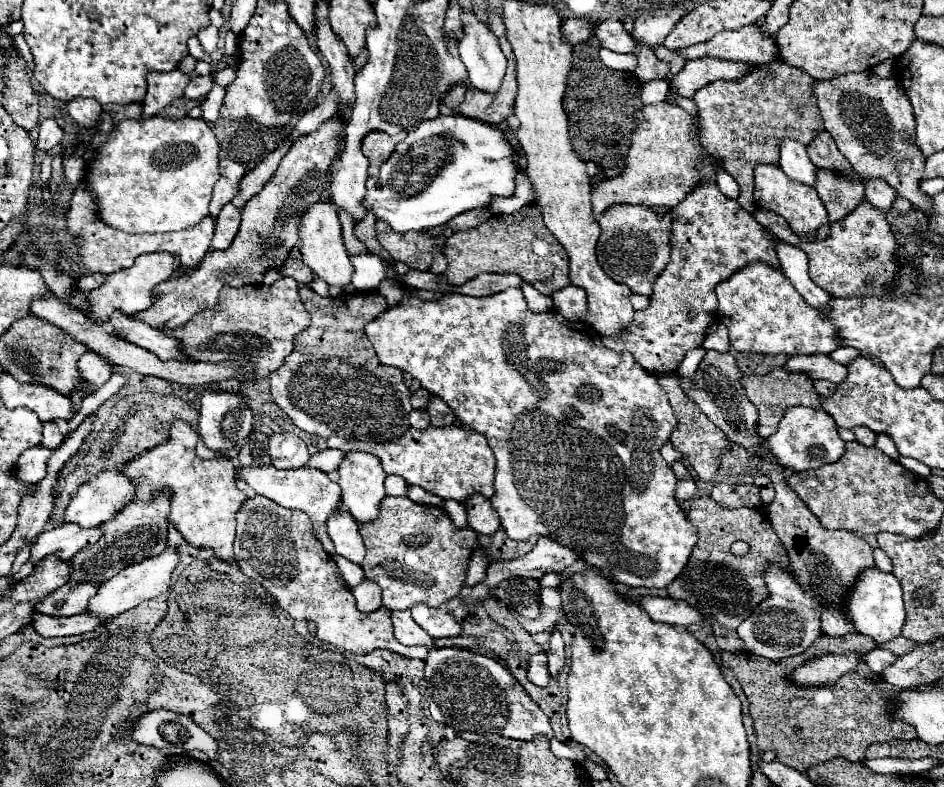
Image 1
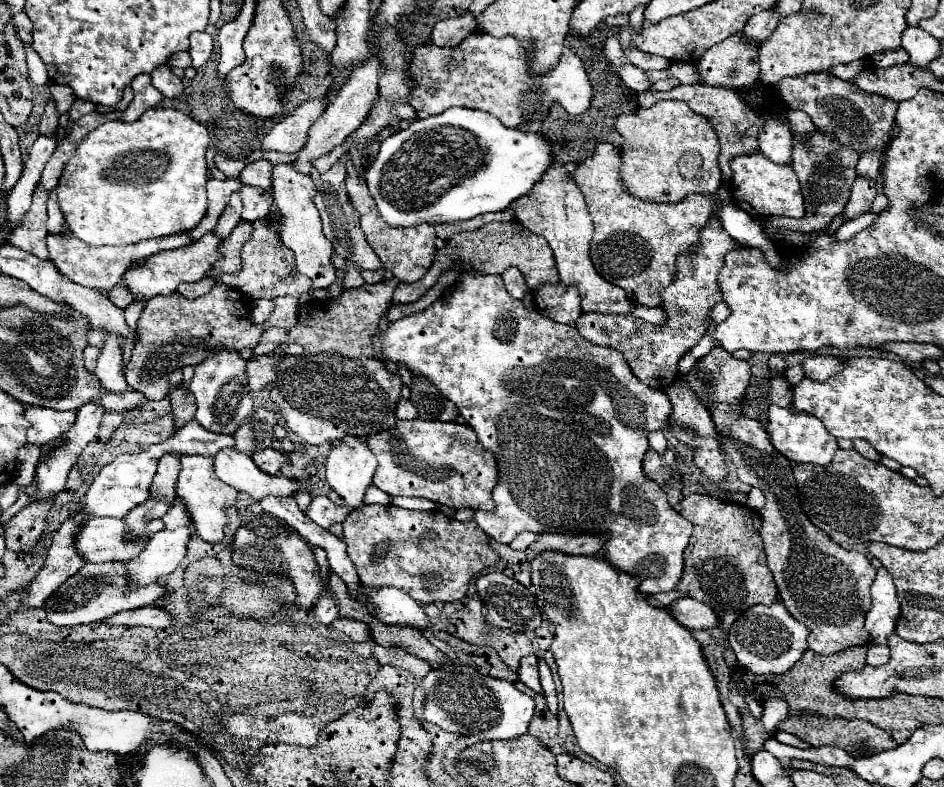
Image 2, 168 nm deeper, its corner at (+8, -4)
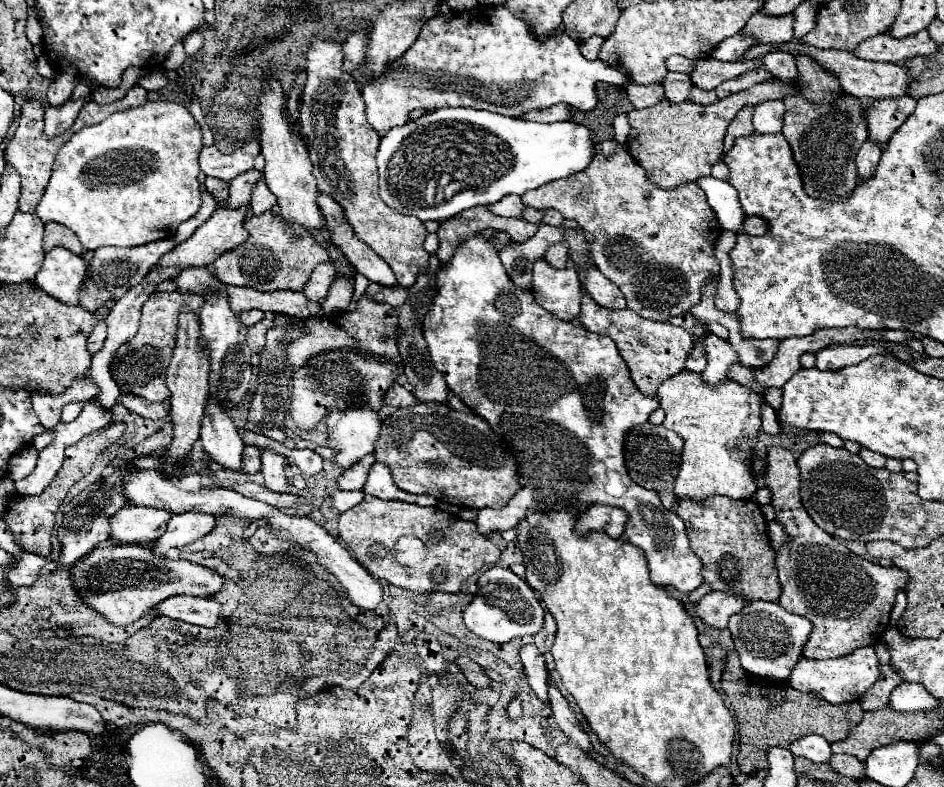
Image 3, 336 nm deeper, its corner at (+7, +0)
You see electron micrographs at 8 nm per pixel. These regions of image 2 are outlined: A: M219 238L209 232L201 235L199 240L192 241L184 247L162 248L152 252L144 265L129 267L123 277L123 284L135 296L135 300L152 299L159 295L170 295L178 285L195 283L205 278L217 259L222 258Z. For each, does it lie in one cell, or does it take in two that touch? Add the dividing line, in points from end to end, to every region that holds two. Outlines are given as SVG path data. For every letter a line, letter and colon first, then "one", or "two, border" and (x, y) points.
A: one

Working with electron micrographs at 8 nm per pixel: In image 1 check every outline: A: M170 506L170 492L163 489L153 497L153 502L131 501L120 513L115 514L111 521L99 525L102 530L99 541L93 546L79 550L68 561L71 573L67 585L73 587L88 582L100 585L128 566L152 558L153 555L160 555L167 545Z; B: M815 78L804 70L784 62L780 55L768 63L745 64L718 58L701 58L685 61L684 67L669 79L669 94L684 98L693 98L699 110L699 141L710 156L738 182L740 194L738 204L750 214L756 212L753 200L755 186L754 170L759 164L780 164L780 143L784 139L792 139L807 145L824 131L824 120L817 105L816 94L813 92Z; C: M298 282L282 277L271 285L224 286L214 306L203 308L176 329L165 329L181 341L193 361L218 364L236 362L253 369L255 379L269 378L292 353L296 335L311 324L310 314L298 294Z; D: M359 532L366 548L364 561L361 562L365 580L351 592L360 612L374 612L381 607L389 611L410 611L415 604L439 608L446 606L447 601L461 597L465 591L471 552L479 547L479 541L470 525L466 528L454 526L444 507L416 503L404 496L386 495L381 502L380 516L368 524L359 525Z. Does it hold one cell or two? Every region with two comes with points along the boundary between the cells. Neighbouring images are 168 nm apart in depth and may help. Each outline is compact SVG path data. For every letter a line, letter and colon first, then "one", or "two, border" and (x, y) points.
A: one
B: two, border (751, 65), (742, 77), (716, 79), (706, 83), (693, 97)
C: one
D: two, border (365, 579), (370, 579), (380, 589), (382, 606)

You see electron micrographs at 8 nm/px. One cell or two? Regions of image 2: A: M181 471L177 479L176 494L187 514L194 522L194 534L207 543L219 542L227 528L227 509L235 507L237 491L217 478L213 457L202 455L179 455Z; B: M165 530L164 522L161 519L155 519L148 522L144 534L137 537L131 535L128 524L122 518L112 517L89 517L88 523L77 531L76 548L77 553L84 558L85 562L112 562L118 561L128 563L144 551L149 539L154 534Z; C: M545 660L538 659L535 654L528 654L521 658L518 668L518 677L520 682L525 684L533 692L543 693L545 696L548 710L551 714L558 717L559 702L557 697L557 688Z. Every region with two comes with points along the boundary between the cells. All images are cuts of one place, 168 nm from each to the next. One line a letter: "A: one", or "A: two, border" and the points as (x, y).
A: one
B: one
C: two, border (539, 660), (538, 678), (543, 692)

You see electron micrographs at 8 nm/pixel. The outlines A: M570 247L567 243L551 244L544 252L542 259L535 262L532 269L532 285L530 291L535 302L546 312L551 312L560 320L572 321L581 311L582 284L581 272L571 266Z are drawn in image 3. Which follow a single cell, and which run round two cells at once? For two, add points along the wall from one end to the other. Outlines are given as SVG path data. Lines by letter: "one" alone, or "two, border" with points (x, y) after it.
A: two, border (541, 259), (557, 268), (570, 266)

